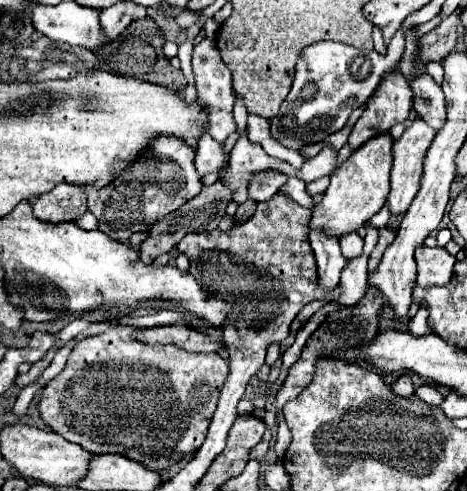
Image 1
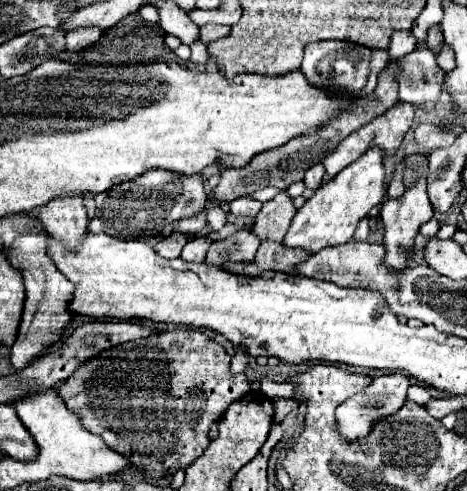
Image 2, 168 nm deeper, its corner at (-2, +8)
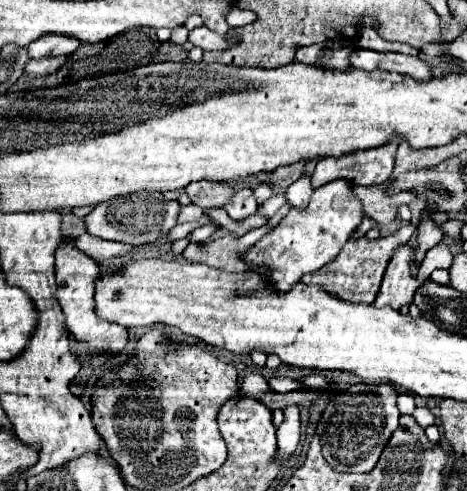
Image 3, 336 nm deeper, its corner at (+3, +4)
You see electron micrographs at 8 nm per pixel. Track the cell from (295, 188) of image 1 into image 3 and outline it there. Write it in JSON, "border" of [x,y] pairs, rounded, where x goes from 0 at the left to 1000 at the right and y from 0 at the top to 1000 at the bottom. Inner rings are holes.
{"border":[[[413,371],[396,383],[396,391],[409,399],[409,407],[430,420],[430,424],[448,424],[448,420],[482,420],[499,395],[507,391],[490,371]]]}

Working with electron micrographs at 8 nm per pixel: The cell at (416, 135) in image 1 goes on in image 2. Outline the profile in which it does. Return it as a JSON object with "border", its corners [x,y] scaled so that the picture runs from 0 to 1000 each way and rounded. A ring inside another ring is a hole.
{"border":[[[891,363],[891,371],[865,391],[865,399],[857,407],[831,407],[822,420],[818,420],[818,432],[814,432],[814,452],[827,468],[822,477],[822,530],[827,530],[827,542],[839,550],[839,554],[861,554],[861,546],[874,546],[878,538],[878,525],[882,525],[882,513],[887,513],[887,485],[899,468],[899,460],[908,452],[916,452],[925,444],[929,428],[921,420],[921,407],[916,407],[916,395],[912,395],[912,367],[908,363]]]}

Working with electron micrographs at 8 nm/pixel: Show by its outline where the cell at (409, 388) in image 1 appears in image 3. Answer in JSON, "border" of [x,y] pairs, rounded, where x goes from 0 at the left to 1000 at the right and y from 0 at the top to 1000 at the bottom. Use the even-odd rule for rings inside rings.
{"border":[[[837,782],[752,786],[743,798],[730,798],[696,827],[679,864],[692,929],[722,961],[794,961],[812,937],[816,912],[829,904],[850,864],[850,794]]]}

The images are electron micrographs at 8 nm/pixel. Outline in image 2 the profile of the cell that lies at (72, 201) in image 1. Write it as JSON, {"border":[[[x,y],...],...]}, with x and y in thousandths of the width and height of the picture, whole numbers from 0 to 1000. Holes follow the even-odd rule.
{"border":[[[137,399],[128,407],[111,407],[81,432],[94,468],[128,489],[141,509],[158,509],[184,485],[188,440],[176,399]]]}

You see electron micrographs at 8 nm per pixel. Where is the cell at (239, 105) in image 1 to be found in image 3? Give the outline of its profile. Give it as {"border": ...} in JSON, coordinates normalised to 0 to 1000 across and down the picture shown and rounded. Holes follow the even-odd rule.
{"border":[[[649,354],[623,383],[615,383],[615,411],[627,420],[627,424],[653,424],[666,407],[666,395],[670,395],[670,375],[666,375],[666,358],[662,354]]]}

